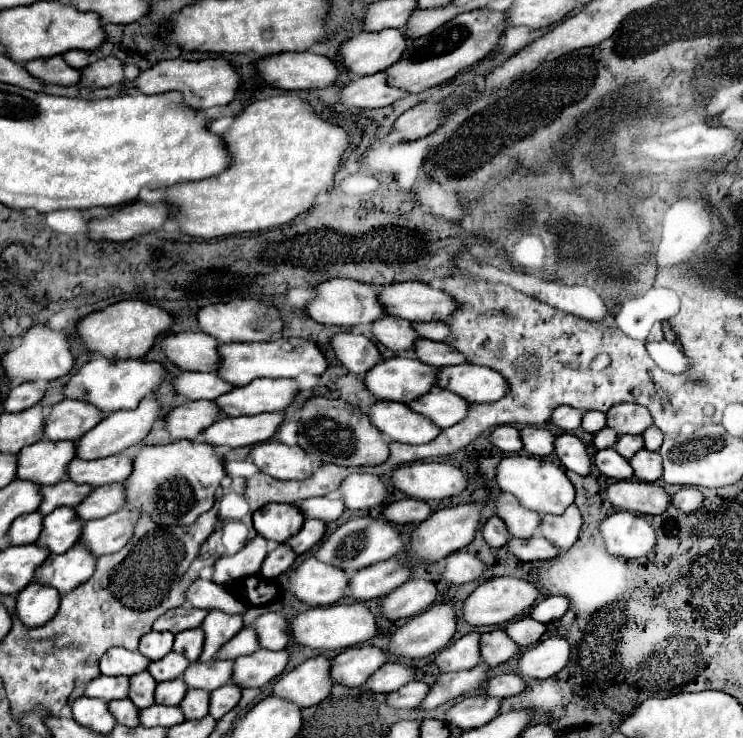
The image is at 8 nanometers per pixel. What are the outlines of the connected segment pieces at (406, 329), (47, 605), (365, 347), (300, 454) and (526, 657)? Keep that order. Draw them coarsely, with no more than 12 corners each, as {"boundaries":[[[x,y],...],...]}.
{"boundaries":[[[383,316],[371,332],[385,348],[413,350],[419,338],[403,318]],[[31,582],[17,596],[17,618],[43,626],[59,610],[55,588]],[[335,334],[337,360],[357,376],[383,360],[367,336]],[[277,440],[251,446],[261,472],[305,480],[313,462],[299,446]],[[547,638],[517,662],[523,678],[551,678],[569,662],[569,644]]]}

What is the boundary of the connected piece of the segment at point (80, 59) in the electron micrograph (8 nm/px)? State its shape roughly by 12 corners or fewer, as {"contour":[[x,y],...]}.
{"contour":[[69,50],[63,60],[75,70],[89,64],[89,52]]}

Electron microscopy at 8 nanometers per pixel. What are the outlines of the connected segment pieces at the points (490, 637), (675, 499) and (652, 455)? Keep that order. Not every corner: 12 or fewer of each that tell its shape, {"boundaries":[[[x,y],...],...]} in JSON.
{"boundaries":[[[503,630],[481,634],[481,660],[507,662],[519,650]],[[681,488],[671,504],[685,514],[701,508],[699,488]],[[639,450],[629,460],[641,482],[657,482],[663,474],[659,452]]]}

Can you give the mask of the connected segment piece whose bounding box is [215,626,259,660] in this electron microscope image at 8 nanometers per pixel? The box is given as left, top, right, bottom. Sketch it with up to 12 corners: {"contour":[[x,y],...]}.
{"contour":[[239,630],[215,658],[235,660],[259,650],[255,630]]}

